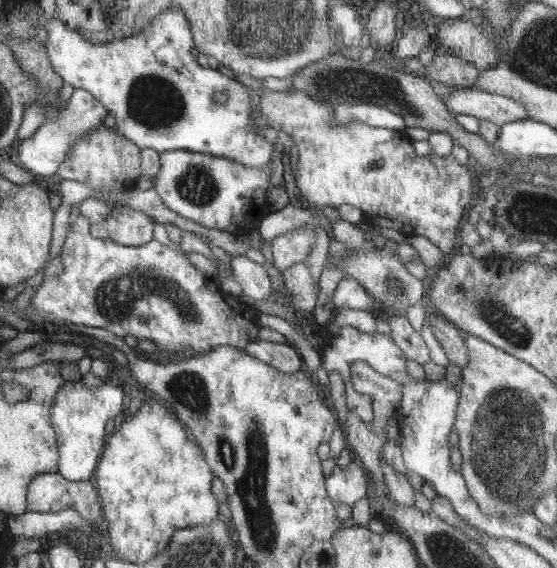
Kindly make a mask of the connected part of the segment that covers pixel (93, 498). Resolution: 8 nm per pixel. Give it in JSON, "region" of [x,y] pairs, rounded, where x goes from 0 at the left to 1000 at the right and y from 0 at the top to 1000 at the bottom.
{"region":[[[83,833],[65,840],[52,854],[52,901],[61,903],[101,903],[122,893],[133,893],[133,900],[153,915],[153,923],[138,935],[163,935],[162,926],[180,914],[180,868],[172,868],[172,857],[156,847],[124,847],[104,833]]]}

